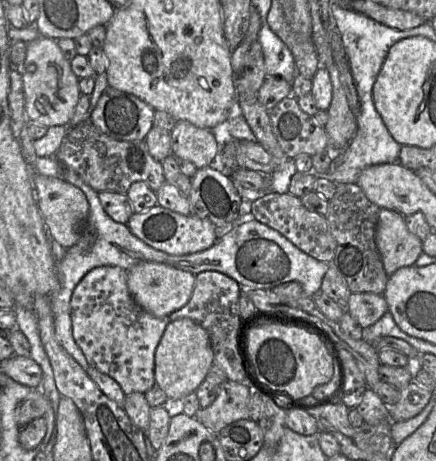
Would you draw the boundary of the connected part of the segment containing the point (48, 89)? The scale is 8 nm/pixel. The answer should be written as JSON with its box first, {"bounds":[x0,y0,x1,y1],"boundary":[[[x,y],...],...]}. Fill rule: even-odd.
{"bounds":[23,36,82,127],"boundary":[[[39,36],[28,42],[23,84],[25,110],[29,121],[44,124],[47,127],[67,125],[82,95],[79,79],[55,39]]]}

